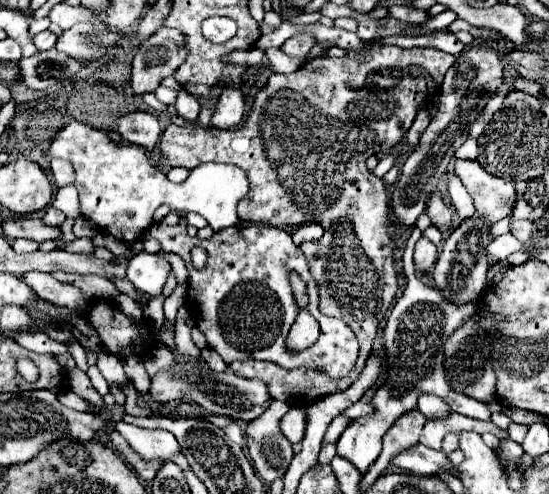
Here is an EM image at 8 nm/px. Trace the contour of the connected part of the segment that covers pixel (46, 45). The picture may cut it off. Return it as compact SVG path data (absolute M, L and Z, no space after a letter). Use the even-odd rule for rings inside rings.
M51 30L39 32L39 34L35 36L35 46L37 46L39 50L49 50L49 48L55 46L55 42L57 42L57 36L55 36Z

